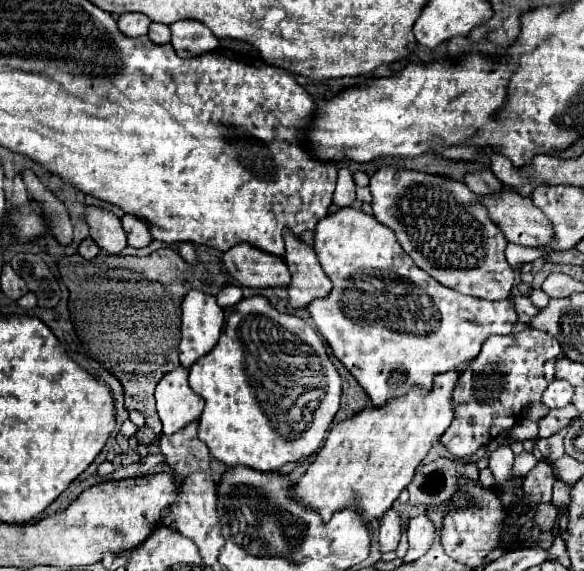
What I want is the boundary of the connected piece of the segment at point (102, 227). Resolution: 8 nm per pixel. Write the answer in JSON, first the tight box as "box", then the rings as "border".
{"box":[86,207,128,255],"border":[[[90,207],[86,215],[88,227],[90,227],[90,237],[100,245],[110,255],[120,255],[122,249],[128,245],[126,243],[126,233],[122,229],[122,221],[100,207]]]}

